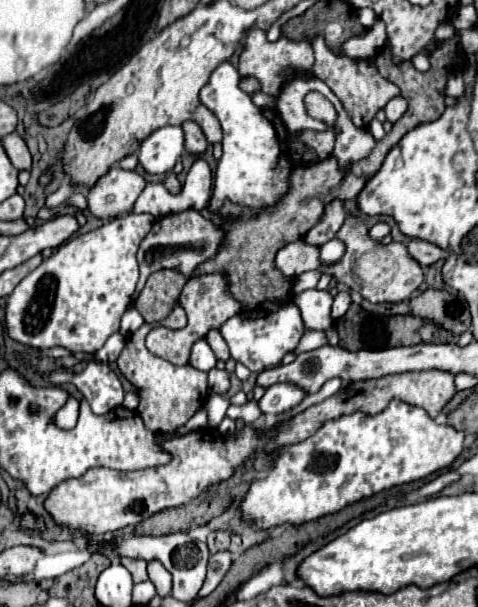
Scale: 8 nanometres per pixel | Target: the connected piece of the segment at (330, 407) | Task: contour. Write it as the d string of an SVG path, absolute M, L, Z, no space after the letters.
M429 370L429 372L403 372L403 374L393 374L393 376L385 376L385 378L377 378L377 380L363 380L363 382L353 382L349 386L345 386L345 390L341 394L335 394L331 398L327 398L325 402L307 408L305 412L301 412L299 416L295 416L291 420L291 426L281 426L277 432L265 434L269 438L267 448L275 448L275 446L285 446L285 444L295 444L301 442L305 438L309 438L323 422L337 418L341 414L347 412L355 412L355 410L363 410L365 414L377 414L381 412L391 398L415 404L425 408L425 412L431 418L437 418L437 414L445 408L445 404L455 396L455 384L453 384L453 376L449 372L441 372L441 370Z

